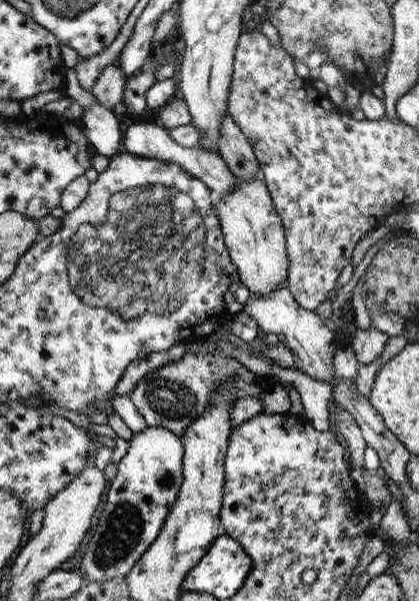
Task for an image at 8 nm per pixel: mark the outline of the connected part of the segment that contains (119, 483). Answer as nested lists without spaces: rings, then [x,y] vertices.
[[[148,425],[128,442],[128,450],[118,463],[117,474],[110,481],[105,506],[98,515],[97,528],[79,562],[78,571],[85,575],[87,583],[126,577],[157,539],[184,481],[184,447],[182,439],[175,433]]]

